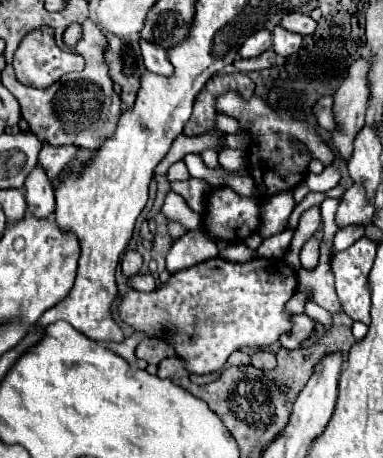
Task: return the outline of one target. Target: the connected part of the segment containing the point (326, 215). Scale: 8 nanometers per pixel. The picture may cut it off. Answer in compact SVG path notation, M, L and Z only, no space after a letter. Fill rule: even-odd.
M325 198L321 202L321 216L323 216L323 222L325 222L325 228L323 228L323 238L331 238L337 230L335 226L335 210L337 210L337 200L335 198Z

